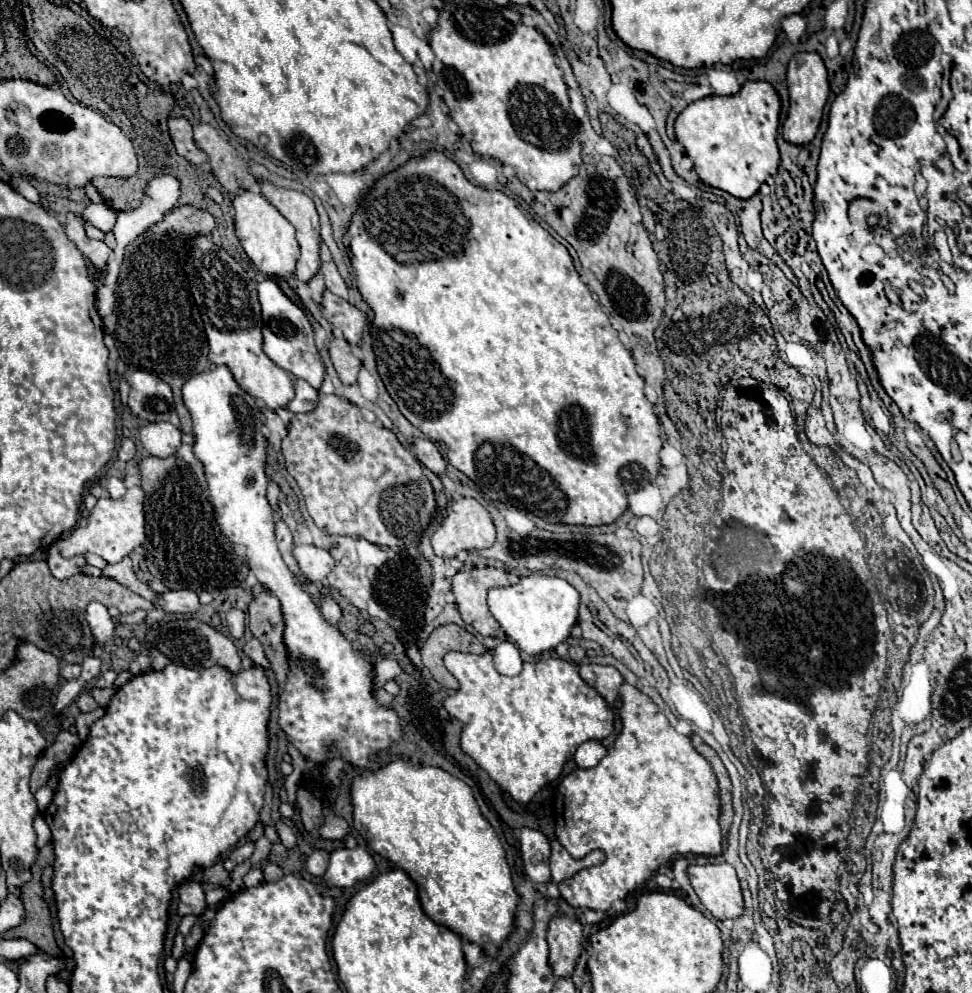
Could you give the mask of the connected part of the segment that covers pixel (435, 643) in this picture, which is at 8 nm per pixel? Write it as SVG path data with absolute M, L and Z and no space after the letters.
M454 623L438 627L428 637L428 641L422 645L422 649L420 649L422 663L428 667L432 677L444 689L458 689L460 685L450 675L450 671L444 667L442 659L448 651L464 651L464 649L472 649L472 653L484 653L486 651L486 647L472 633L468 633L466 629L462 629Z

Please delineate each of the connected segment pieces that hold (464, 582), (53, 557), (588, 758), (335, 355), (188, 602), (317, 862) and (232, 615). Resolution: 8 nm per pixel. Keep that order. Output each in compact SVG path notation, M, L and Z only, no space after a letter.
M496 567L460 571L452 579L452 593L456 595L458 611L466 625L472 625L484 637L496 637L500 633L500 623L492 617L486 605L486 593L492 587L510 585L508 573Z
M54 545L54 547L48 549L48 567L50 567L50 571L52 571L52 575L56 579L68 579L68 577L84 571L86 559L84 559L84 555L80 555L80 557L76 555L72 559L64 559L58 553L58 547Z
M592 739L578 747L574 759L576 759L578 767L594 767L606 753L608 753L608 749L602 745L602 741Z
M342 337L332 339L328 349L330 349L330 359L334 363L334 369L336 369L338 377L340 377L340 381L344 385L356 383L356 375L358 375L358 371L362 367L362 361L352 353L350 343L346 339L342 339Z
M166 591L154 603L166 613L196 613L202 607L194 591Z
M314 851L314 853L306 859L306 869L308 869L312 875L322 877L322 875L326 873L326 869L328 869L328 859L330 859L328 851L324 851L324 859L322 859L322 851Z
M231 609L226 615L230 634L237 639L244 635L246 614L238 609Z

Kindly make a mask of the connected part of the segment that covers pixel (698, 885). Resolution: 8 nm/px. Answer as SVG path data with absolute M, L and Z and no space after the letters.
M690 865L690 883L716 919L736 919L744 913L740 881L732 865Z

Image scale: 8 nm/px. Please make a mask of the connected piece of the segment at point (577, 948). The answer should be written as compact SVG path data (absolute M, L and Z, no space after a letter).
M556 915L550 919L546 939L550 945L550 965L558 977L572 975L576 961L584 951L582 937L584 927L580 925L580 921L568 919L566 915Z

